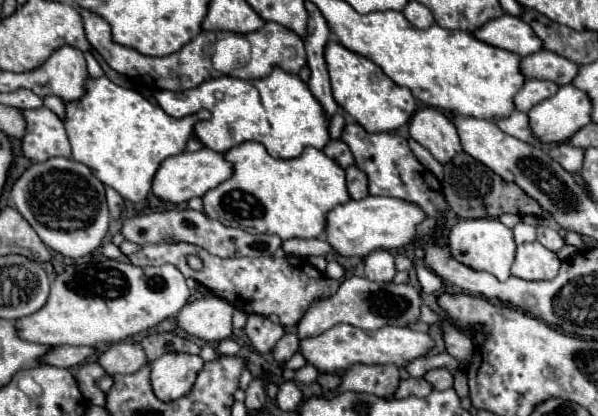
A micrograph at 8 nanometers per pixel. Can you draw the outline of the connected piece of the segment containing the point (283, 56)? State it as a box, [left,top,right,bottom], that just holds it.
[235,21,307,79]

